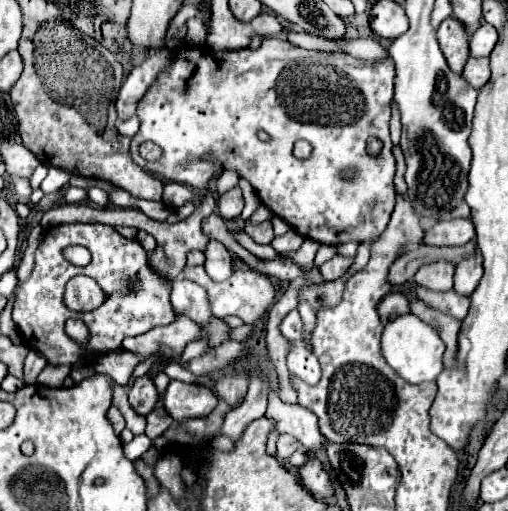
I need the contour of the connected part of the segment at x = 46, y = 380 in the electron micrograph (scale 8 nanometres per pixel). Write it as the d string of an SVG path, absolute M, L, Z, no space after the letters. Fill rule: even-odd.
M48 364L42 374L38 376L38 382L50 388L60 388L64 384L64 378L70 374L70 366L66 364Z

